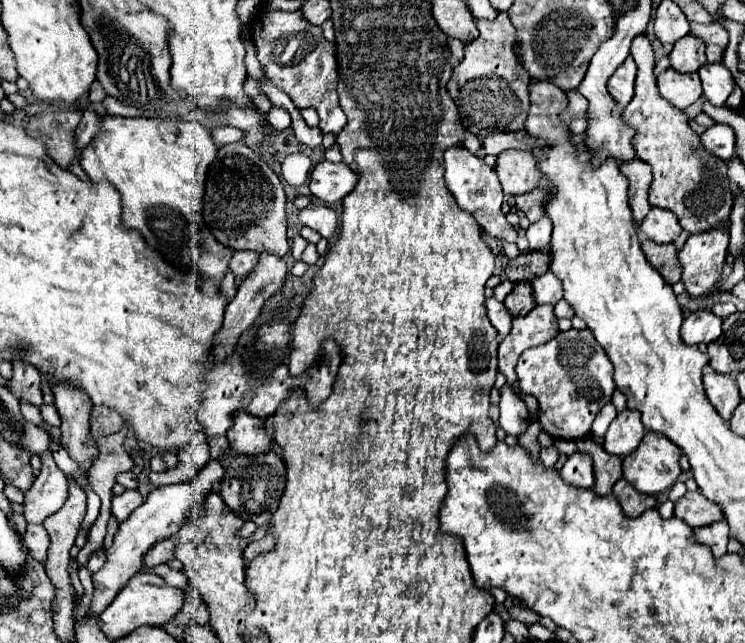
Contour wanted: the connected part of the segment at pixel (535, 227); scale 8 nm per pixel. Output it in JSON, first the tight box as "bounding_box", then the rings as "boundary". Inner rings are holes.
{"bounding_box":[527,215,551,251],"boundary":[[[543,215],[537,223],[531,223],[527,229],[527,239],[531,243],[531,251],[541,251],[551,241],[551,219]]]}

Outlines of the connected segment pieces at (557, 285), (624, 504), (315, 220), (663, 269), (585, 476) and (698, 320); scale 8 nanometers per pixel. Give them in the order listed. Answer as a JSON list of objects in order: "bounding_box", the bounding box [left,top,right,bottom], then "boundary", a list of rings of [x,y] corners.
[{"bounding_box":[531,270,563,305],"boundary":[[[551,270],[539,275],[539,277],[535,277],[535,281],[531,281],[531,285],[533,285],[533,293],[535,293],[535,301],[537,303],[555,305],[563,298],[562,283]]]},{"bounding_box":[613,479,657,517],"boundary":[[[619,479],[613,487],[613,495],[617,497],[623,513],[627,517],[639,517],[643,511],[651,509],[657,505],[657,499],[655,495],[645,495],[645,493],[639,493],[631,483],[627,483],[625,479]]]},{"bounding_box":[299,203,337,239],"boundary":[[[309,203],[305,209],[299,211],[299,223],[303,227],[309,227],[317,231],[321,237],[329,239],[337,227],[337,215],[331,207],[319,205],[319,203]]]},{"bounding_box":[641,239,681,285],"boundary":[[[641,239],[641,247],[643,247],[647,261],[653,265],[653,269],[659,271],[659,275],[667,283],[673,285],[681,279],[681,263],[677,259],[677,249],[673,243],[659,245],[659,243],[653,243],[649,239]]]},{"bounding_box":[561,453,595,489],"boundary":[[[573,453],[567,463],[561,469],[561,477],[575,485],[575,487],[585,487],[591,489],[595,483],[595,475],[593,475],[593,459],[587,453]]]},{"bounding_box":[681,311,723,345],"boundary":[[[693,311],[681,327],[681,339],[687,345],[699,345],[699,343],[711,343],[721,335],[721,323],[723,319],[713,315],[711,311]]]}]

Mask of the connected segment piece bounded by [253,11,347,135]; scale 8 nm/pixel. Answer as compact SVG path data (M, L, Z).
M261 11L253 21L253 43L257 49L257 59L265 75L285 91L295 107L315 107L321 117L321 131L337 135L347 117L339 107L337 99L337 65L335 65L335 45L323 39L321 27L307 25L299 13L285 11Z

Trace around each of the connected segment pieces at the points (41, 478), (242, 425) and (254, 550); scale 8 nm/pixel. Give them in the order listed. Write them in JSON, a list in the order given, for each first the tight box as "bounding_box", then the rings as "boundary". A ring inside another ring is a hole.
[{"bounding_box":[23,451,69,523],"boundary":[[[49,451],[41,453],[39,459],[41,459],[41,473],[33,481],[31,489],[25,493],[23,501],[23,515],[27,523],[43,523],[67,499],[69,477],[59,471]]]},{"bounding_box":[227,413,271,455],"boundary":[[[235,413],[233,427],[227,431],[227,439],[235,455],[257,455],[261,451],[269,451],[271,445],[269,435],[265,435],[263,421],[247,413]]]},{"bounding_box":[243,535,274,562],"boundary":[[[267,535],[263,539],[249,544],[243,552],[245,562],[251,561],[251,559],[255,558],[261,553],[266,553],[267,551],[270,551],[271,549],[273,549],[274,546],[274,539],[270,535]]]}]

